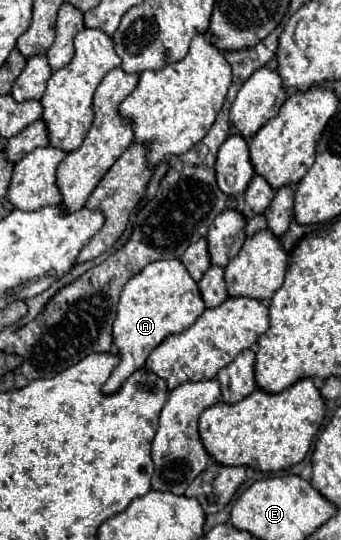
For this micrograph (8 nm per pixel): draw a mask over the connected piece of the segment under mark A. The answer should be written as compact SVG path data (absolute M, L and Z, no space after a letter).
M178 259L170 261L154 261L146 265L138 275L134 275L120 295L118 303L118 315L114 321L114 345L118 347L120 363L112 371L110 379L104 383L102 393L112 395L116 393L122 383L144 367L148 355L168 337L176 335L176 331L186 331L196 323L196 315L204 311L204 303L198 291L196 281L188 275L184 265Z

